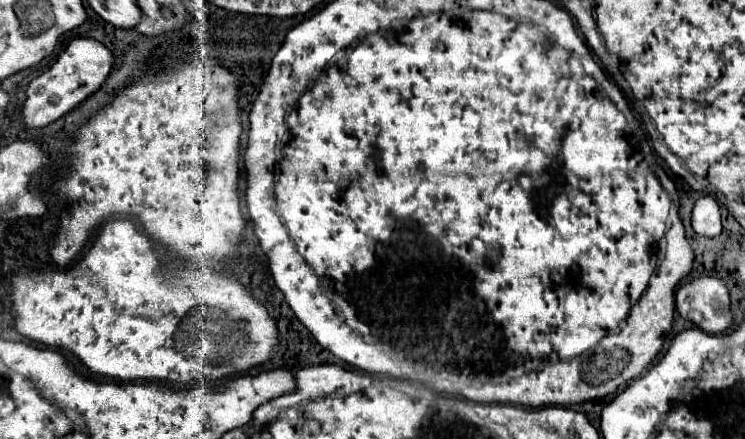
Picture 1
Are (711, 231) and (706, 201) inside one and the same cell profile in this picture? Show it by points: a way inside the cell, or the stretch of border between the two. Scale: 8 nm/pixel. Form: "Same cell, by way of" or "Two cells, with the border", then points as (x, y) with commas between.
Same cell, by way of (713, 216)

